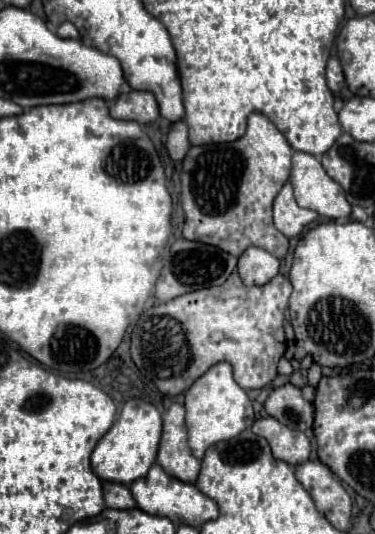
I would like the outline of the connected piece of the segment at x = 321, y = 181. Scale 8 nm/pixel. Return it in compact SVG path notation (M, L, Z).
M296 151L292 157L290 183L300 207L312 209L328 219L350 217L350 203L344 197L344 189L326 175L318 157Z

